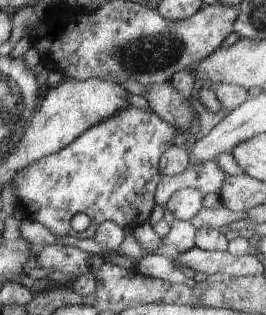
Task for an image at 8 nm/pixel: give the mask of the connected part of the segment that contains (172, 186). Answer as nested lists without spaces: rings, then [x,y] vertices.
[[[215,160],[191,163],[183,172],[169,176],[165,175],[157,185],[155,198],[158,204],[166,206],[169,197],[179,189],[191,187],[203,194],[218,193],[223,186],[227,174],[217,166]]]

